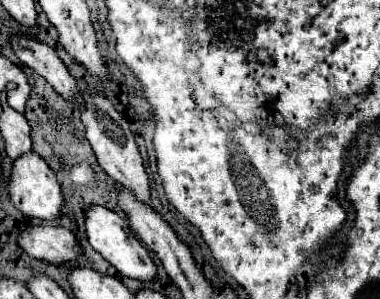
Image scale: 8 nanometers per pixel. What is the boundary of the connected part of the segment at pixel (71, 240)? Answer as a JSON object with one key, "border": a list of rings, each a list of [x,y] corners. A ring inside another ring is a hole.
{"border":[[[24,226],[18,244],[28,256],[52,264],[70,262],[82,252],[76,236],[62,226]]]}

